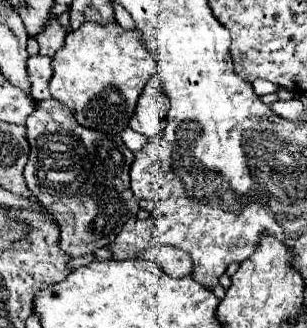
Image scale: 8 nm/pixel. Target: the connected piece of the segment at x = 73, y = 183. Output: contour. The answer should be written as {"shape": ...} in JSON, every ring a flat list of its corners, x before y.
{"shape":[[41,100,35,106,35,112,27,118,25,126,27,126,27,142,31,154,23,176,33,198,39,200,53,214,53,218,57,218,57,224,61,228,59,246,71,258,77,258,113,242,121,226,127,222,127,218,139,212,137,198,129,190,129,168,133,162,133,152,121,142,121,136,103,134,79,126,73,114,57,100]]}

